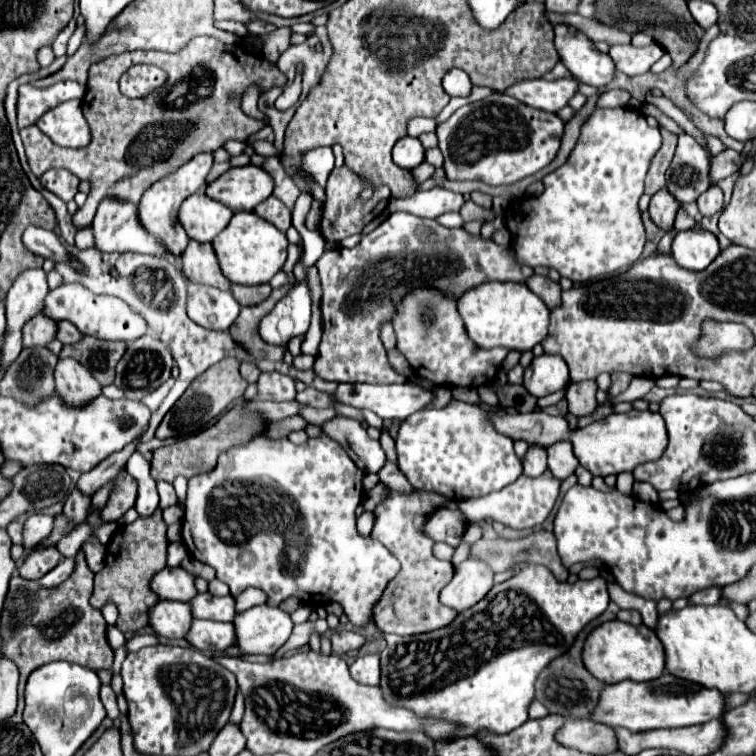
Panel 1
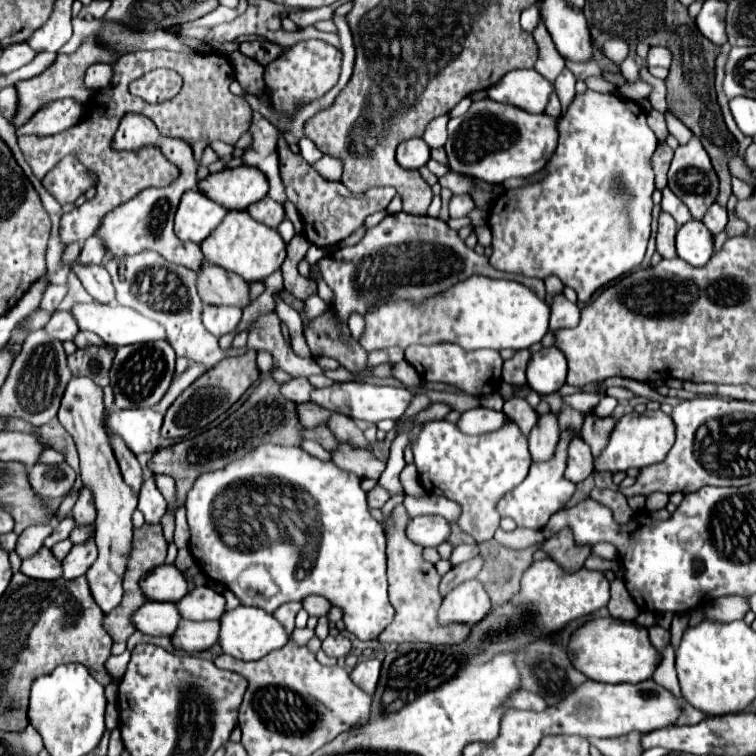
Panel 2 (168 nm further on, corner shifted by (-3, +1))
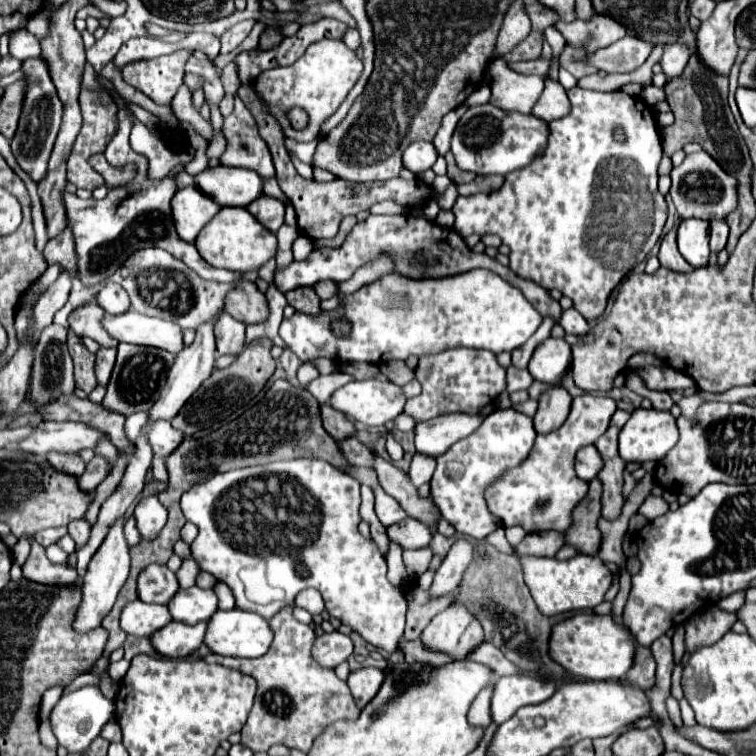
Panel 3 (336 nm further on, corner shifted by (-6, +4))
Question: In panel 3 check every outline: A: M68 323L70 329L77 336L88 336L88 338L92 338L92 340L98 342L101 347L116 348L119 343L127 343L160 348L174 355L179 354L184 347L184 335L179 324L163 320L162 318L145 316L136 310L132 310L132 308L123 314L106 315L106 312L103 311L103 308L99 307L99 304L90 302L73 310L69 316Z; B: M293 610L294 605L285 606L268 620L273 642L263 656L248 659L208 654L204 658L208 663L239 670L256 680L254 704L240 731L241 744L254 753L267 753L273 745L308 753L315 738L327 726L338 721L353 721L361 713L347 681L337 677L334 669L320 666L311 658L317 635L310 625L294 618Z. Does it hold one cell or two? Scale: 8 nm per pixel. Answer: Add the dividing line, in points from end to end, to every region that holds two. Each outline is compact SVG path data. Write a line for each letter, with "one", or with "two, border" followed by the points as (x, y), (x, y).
A: two, border (105, 314), (101, 320), (102, 326), (119, 342)
B: one

